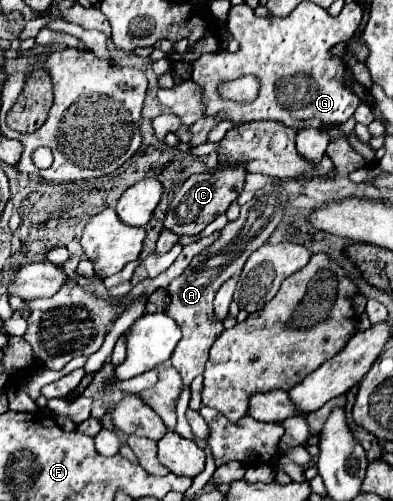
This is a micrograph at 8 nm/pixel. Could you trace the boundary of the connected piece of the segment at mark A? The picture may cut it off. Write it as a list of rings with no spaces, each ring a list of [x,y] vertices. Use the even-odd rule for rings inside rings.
[[[273,180],[273,182],[265,184],[263,188],[259,188],[255,192],[255,196],[247,204],[241,206],[241,216],[235,222],[229,222],[221,230],[219,240],[215,240],[205,252],[197,254],[197,258],[193,258],[193,262],[185,268],[185,272],[179,278],[175,278],[167,288],[171,294],[171,304],[167,306],[167,314],[183,330],[183,338],[179,340],[175,352],[171,354],[171,364],[177,368],[177,372],[183,378],[183,384],[185,384],[185,390],[181,392],[181,396],[177,400],[177,428],[175,428],[175,432],[185,438],[195,440],[191,434],[191,428],[187,424],[187,418],[185,418],[189,396],[191,396],[189,384],[193,382],[195,376],[201,376],[205,372],[209,348],[217,340],[217,336],[225,330],[223,324],[217,322],[213,316],[213,298],[223,282],[241,274],[251,252],[255,252],[259,246],[263,246],[267,242],[271,232],[279,226],[287,204],[289,204],[289,194],[285,192],[285,188],[281,186],[279,180]]]

